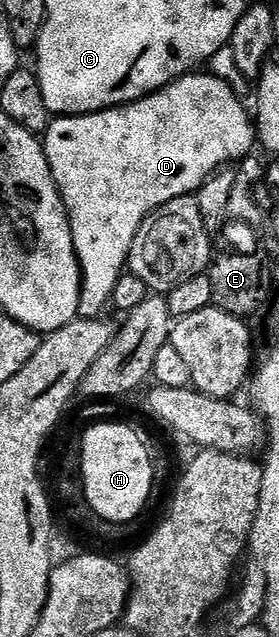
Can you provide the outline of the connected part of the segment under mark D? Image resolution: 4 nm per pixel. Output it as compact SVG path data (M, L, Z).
M190 73L179 77L174 83L169 83L166 87L161 87L151 92L150 95L143 96L142 99L136 99L134 103L123 103L119 107L109 107L105 111L96 111L90 115L66 115L54 118L43 136L45 156L51 165L51 173L55 177L55 185L59 189L61 200L65 203L65 211L69 215L71 225L71 237L77 250L77 260L81 262L81 296L77 314L82 319L96 319L105 313L105 305L107 307L110 304L115 285L122 282L123 272L129 262L129 250L135 241L135 233L139 233L139 225L155 208L162 207L164 203L175 197L193 195L213 172L232 164L229 163L232 159L244 160L245 156L254 150L255 123L250 112L249 115L245 112L246 104L239 97L235 97L231 85L219 81L219 77L208 73L197 74L201 73Z

